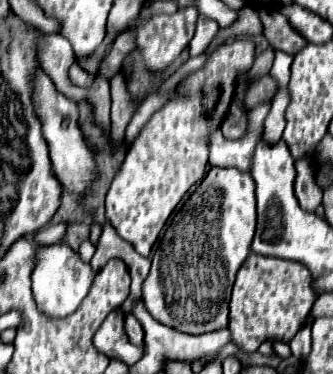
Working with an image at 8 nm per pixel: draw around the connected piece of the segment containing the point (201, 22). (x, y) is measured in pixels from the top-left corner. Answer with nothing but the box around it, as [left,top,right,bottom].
[189,18,219,56]

